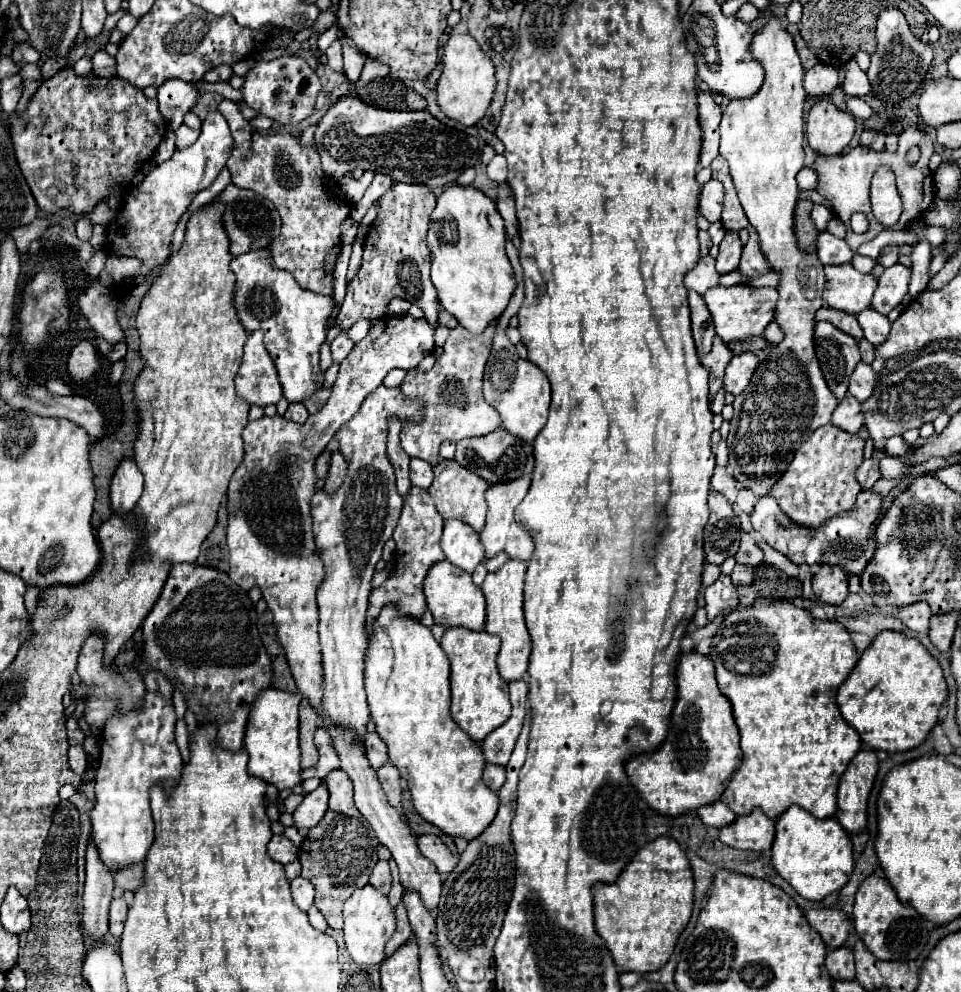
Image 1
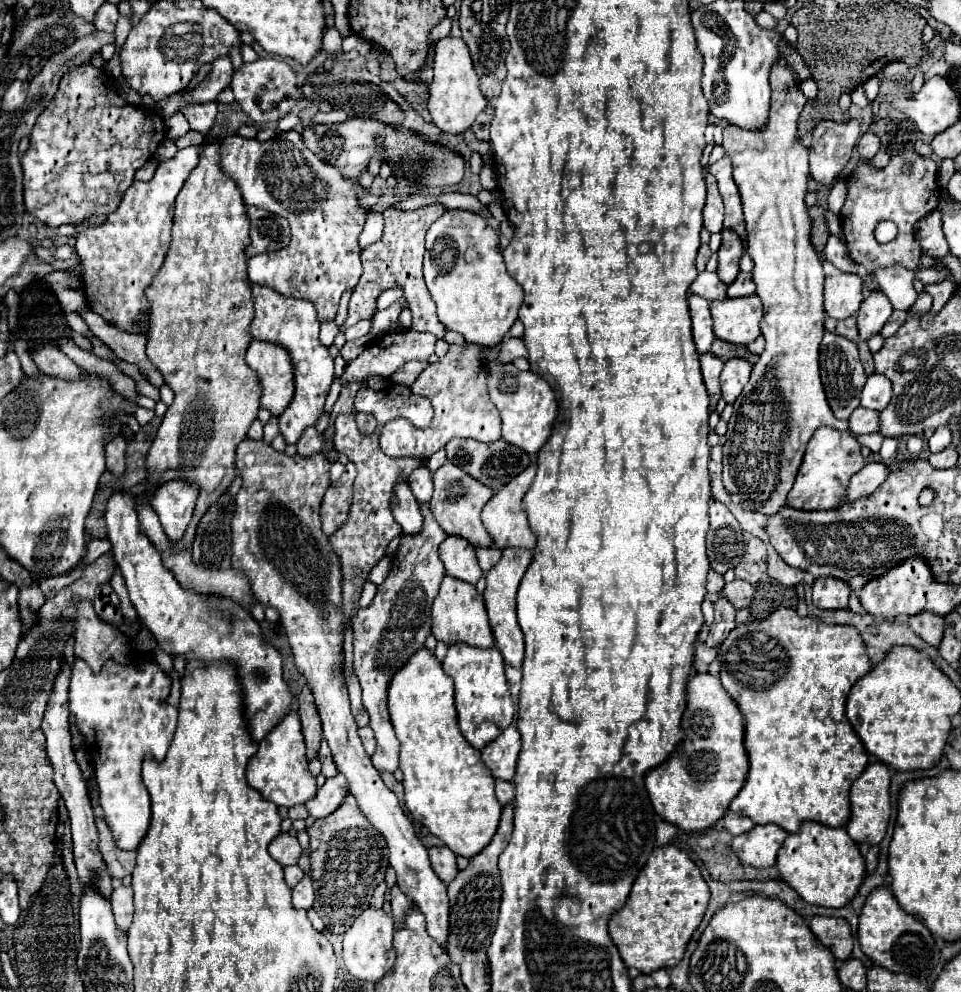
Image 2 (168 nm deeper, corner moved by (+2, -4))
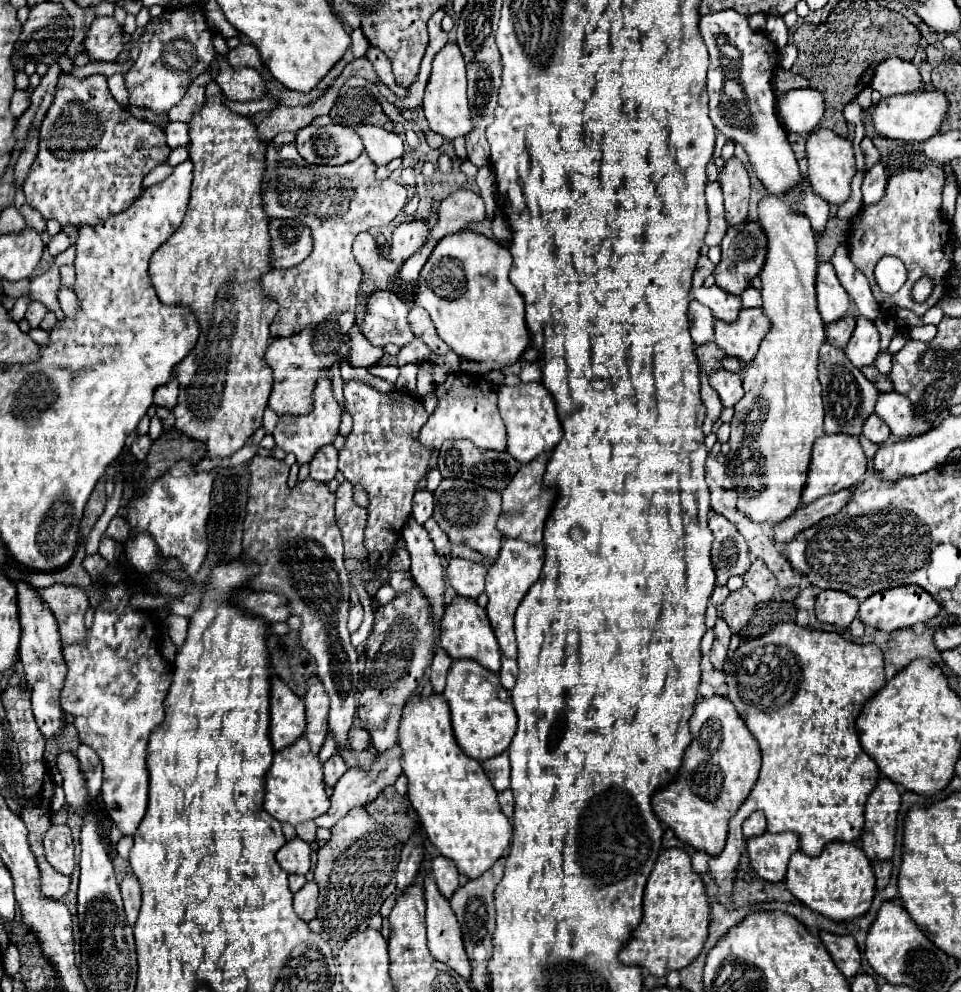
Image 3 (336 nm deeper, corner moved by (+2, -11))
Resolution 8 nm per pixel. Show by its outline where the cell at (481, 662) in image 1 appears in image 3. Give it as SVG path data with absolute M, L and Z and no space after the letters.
M457 660L447 674L443 698L451 708L455 740L467 756L483 762L509 748L517 730L517 716L507 690L501 686L495 674L473 660Z

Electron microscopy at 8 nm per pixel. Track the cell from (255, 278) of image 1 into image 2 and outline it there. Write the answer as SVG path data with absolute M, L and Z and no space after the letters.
M251 283L253 303L255 303L255 317L251 321L251 337L257 341L277 343L287 349L293 363L293 383L295 393L289 407L279 415L279 431L287 439L287 443L297 443L301 431L309 425L315 425L319 415L323 413L325 397L329 393L329 385L333 381L333 359L327 353L327 347L319 341L319 317L313 303L305 299L285 297L271 287L263 287Z

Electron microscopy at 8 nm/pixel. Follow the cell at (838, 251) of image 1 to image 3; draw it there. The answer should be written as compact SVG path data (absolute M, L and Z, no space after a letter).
M841 244L831 260L831 264L835 266L837 270L837 276L839 276L839 282L841 286L845 286L847 294L855 300L857 304L857 310L861 316L865 318L877 318L877 314L881 312L873 294L871 294L871 288L869 288L869 282L867 278L861 274L861 270L857 270L853 266L853 262L849 260L849 252L847 248Z

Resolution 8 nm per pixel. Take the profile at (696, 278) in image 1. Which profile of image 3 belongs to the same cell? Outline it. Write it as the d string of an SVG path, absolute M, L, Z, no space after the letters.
M701 286L701 288L695 288L693 294L695 294L695 300L709 306L713 316L717 320L723 320L723 322L735 322L741 308L743 308L741 306L741 296L727 294L725 290L717 288L717 286L711 286L711 288Z

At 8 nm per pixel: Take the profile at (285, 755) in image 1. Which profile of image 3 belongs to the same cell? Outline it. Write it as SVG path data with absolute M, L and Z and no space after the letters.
M299 738L287 750L275 752L273 764L267 772L263 808L275 820L287 822L291 826L315 820L317 816L329 810L329 798L325 794L325 782L323 782L323 764L319 762L319 756L309 750L309 742L305 738Z

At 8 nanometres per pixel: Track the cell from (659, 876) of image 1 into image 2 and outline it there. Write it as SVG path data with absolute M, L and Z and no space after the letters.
M665 845L665 847L653 849L651 857L647 859L645 867L639 871L639 875L633 883L627 903L619 911L615 911L607 923L609 935L615 943L615 947L619 949L623 963L627 967L639 969L639 973L653 973L657 969L675 967L681 961L693 931L697 929L697 925L703 919L707 901L709 901L709 887L703 881L699 867L689 859L689 855L685 851L681 851L675 845Z

